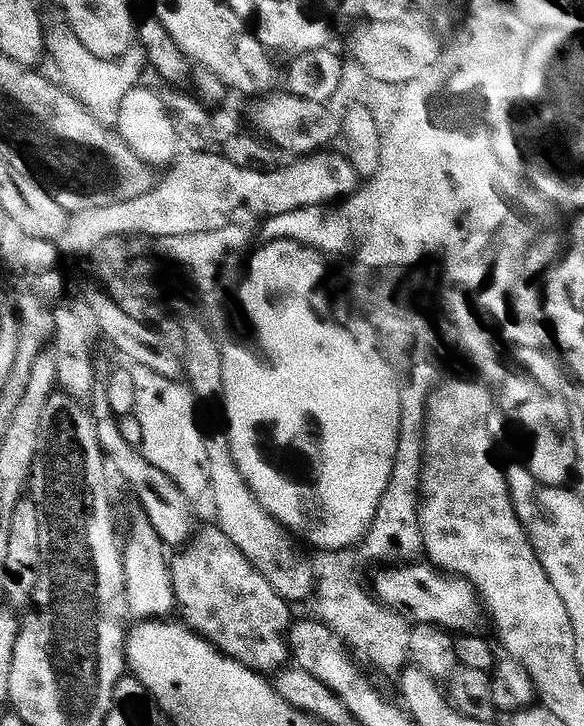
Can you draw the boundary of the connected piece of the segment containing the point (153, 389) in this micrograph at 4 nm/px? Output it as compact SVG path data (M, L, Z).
M140 368L131 373L136 387L134 415L141 423L139 451L158 470L172 479L185 497L193 498L206 488L206 448L203 445L203 431L196 425L196 404L192 392L183 388L176 378L156 375L149 369Z

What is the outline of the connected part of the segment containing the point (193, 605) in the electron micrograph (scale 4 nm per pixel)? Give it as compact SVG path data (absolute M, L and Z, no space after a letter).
M216 526L202 529L176 557L171 557L170 567L172 593L176 596L175 607L178 612L180 608L184 615L181 616L183 623L192 631L203 636L225 656L261 674L272 674L285 667L284 659L287 661L290 656L286 639L286 629L290 624L289 605L271 588L267 578L252 566L226 534L220 532Z

